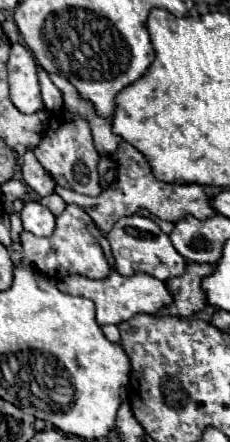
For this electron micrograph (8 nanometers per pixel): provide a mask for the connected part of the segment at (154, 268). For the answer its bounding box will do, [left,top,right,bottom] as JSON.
[107,214,187,280]

